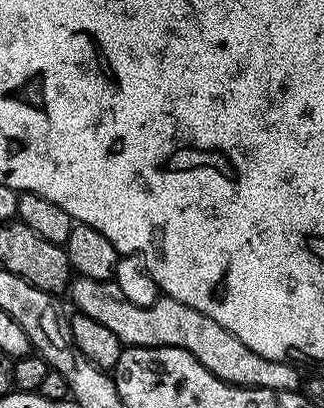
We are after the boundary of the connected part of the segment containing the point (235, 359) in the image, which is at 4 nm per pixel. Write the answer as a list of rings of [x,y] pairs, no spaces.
[[[81,277],[71,282],[69,295],[81,314],[112,329],[112,333],[116,333],[116,337],[120,337],[126,347],[179,347],[192,353],[192,357],[196,357],[196,361],[200,361],[200,365],[204,365],[208,373],[220,377],[220,381],[231,383],[233,387],[267,387],[273,391],[293,391],[299,386],[299,368],[295,364],[272,361],[268,357],[260,357],[260,353],[252,353],[252,349],[248,349],[248,345],[244,345],[240,337],[228,333],[224,325],[216,325],[212,317],[204,317],[204,313],[175,299],[160,297],[147,307],[132,305],[132,301],[122,297],[113,281],[92,281]]]

